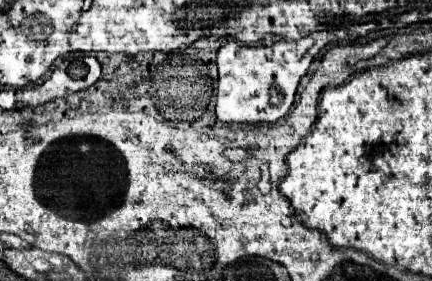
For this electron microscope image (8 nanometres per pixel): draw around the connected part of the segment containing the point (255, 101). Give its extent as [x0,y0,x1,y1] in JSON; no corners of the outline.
[216,32,334,124]

